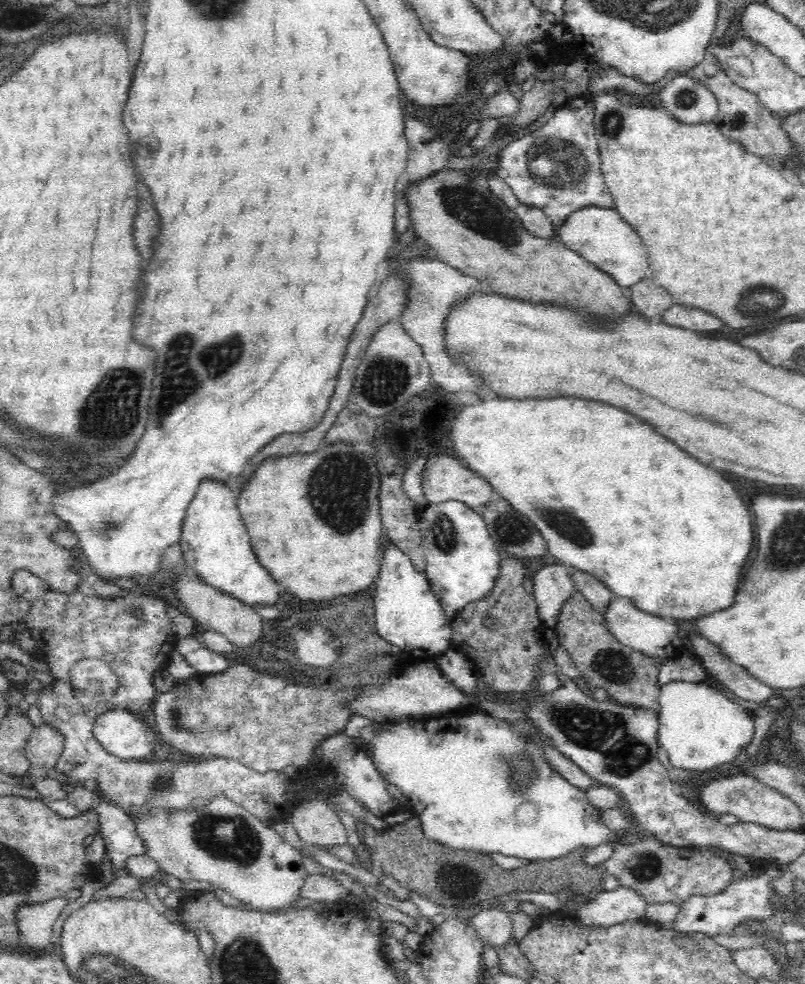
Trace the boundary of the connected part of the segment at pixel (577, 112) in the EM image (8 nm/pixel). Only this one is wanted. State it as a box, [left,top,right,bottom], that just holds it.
[497,98,614,229]

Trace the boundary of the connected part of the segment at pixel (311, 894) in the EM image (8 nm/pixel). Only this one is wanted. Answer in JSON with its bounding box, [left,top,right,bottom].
[300,874,350,903]

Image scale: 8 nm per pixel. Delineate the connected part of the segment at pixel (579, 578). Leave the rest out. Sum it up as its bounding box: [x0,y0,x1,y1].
[566,565,615,613]

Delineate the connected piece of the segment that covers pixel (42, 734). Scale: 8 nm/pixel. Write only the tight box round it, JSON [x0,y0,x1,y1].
[26,723,64,781]

